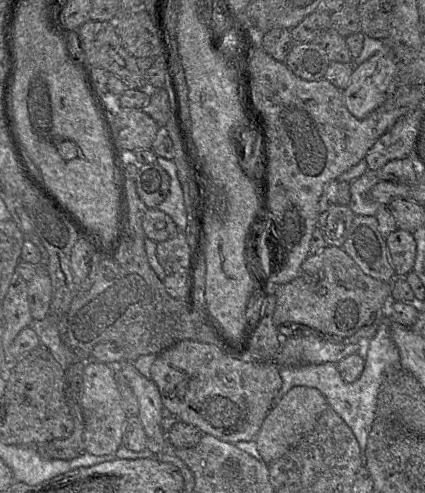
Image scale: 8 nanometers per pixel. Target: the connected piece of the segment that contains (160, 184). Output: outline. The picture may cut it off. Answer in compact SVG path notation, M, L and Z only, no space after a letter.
M155 162L140 165L136 175L136 191L149 209L157 207L166 199L170 189L170 178Z

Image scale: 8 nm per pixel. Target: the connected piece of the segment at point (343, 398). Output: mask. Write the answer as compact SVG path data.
M385 315L383 317L375 335L365 344L362 353L365 360L364 369L360 377L352 383L347 383L342 379L336 363L279 366L282 386L273 399L273 405L276 405L294 386L318 389L327 399L329 407L351 428L360 446L362 466L366 466L366 445L369 432L376 418L376 403L379 389L390 371L402 369L398 348L390 334L390 319L388 316Z

